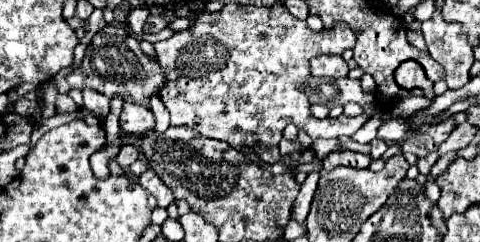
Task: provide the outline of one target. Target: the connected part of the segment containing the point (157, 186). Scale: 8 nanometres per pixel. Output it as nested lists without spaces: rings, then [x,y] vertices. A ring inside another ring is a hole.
[[[147,168],[147,172],[143,172],[143,174],[139,176],[139,184],[141,184],[149,194],[153,194],[153,196],[157,198],[157,206],[167,208],[167,206],[173,202],[171,190],[155,176],[155,172],[153,172],[151,168]]]

